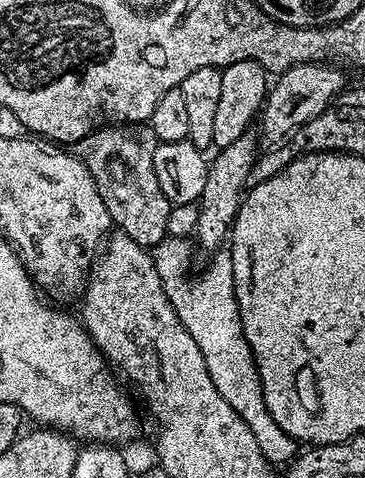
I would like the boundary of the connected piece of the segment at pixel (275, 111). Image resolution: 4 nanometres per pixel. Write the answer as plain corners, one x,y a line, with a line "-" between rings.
310,61
304,65
295,65
274,78
268,88
267,100
263,102
261,119
263,117
263,133
268,142
279,143
300,129
309,119
313,119
331,106
331,102
344,92
342,68
331,63

